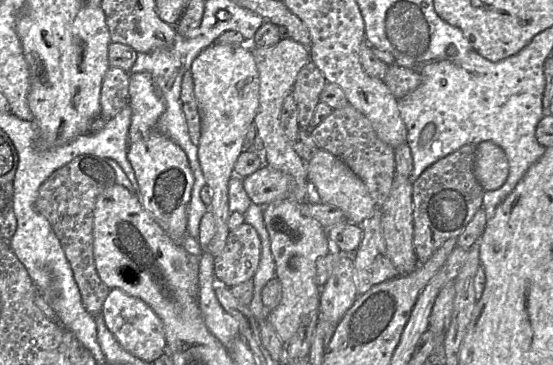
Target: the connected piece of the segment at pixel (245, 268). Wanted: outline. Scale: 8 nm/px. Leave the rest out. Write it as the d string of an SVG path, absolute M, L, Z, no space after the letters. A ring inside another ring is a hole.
M247 223L229 231L222 251L214 258L216 281L231 288L252 280L261 256L257 231Z

